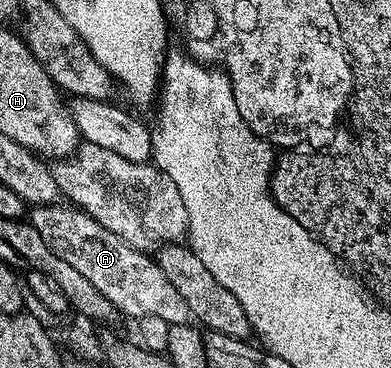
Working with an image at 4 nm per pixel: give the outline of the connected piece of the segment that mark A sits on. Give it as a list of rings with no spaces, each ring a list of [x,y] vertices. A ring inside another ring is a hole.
[[[64,202],[41,204],[30,212],[30,223],[38,234],[42,234],[42,242],[75,266],[77,270],[94,282],[94,287],[115,306],[121,317],[132,316],[136,320],[149,317],[161,317],[170,325],[189,323],[192,311],[186,306],[186,298],[174,290],[170,278],[162,274],[159,263],[149,253],[140,252],[130,247],[118,234],[110,234],[106,226],[94,222],[85,212]]]

